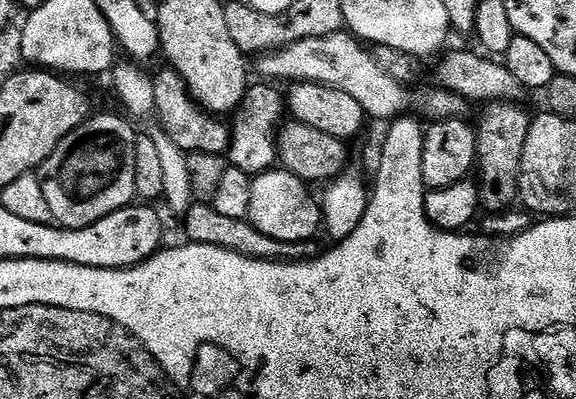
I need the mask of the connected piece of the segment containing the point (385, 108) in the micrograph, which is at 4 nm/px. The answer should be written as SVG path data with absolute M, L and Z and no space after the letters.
M338 32L326 38L301 40L264 55L258 62L261 63L255 66L255 70L256 73L257 70L261 73L258 75L262 79L285 82L284 84L318 82L339 92L347 92L347 96L355 99L359 108L363 108L363 112L370 119L396 120L406 113L405 108L409 104L406 87L387 76L387 72L383 72L383 68L379 68L374 61L372 53L349 32Z

